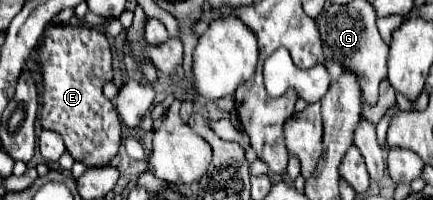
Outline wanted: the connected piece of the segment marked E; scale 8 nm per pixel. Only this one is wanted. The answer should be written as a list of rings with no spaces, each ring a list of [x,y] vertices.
[[[61,24],[55,28],[47,30],[47,36],[41,46],[41,54],[37,58],[41,62],[41,74],[45,82],[45,92],[43,92],[43,108],[41,108],[41,126],[45,130],[59,132],[69,154],[75,160],[85,162],[87,166],[107,166],[111,158],[117,154],[121,146],[121,134],[123,134],[123,124],[119,120],[119,114],[111,100],[103,96],[103,84],[113,78],[113,68],[111,68],[111,46],[105,38],[103,32],[91,26],[83,24]]]

